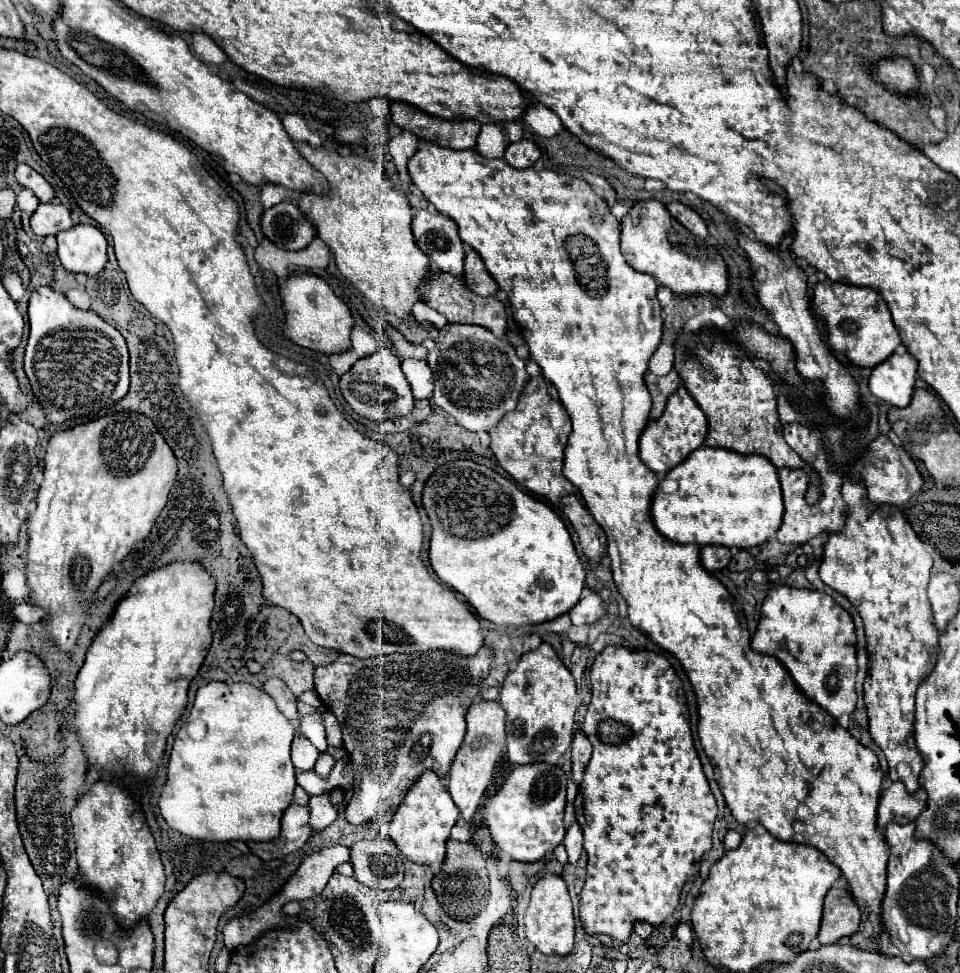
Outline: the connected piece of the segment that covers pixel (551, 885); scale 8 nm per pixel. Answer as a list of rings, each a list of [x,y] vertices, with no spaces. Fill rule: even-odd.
[[[546,875],[538,879],[538,883],[532,889],[530,905],[524,915],[524,927],[526,927],[526,939],[534,943],[538,951],[544,955],[558,955],[564,957],[572,953],[574,949],[574,915],[572,915],[572,901],[566,889],[566,883],[558,875]]]

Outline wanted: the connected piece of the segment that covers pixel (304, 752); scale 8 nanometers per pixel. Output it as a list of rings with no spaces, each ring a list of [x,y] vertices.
[[[297,734],[292,743],[292,763],[298,771],[310,771],[314,769],[318,759],[318,749],[304,739],[304,736]]]

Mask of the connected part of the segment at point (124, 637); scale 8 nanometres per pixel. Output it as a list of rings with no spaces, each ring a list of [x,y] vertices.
[[[176,561],[140,577],[128,593],[132,595],[116,605],[116,611],[100,629],[102,633],[88,649],[86,661],[76,677],[76,711],[72,723],[88,767],[98,769],[102,775],[124,771],[136,779],[154,779],[164,755],[166,737],[186,709],[188,685],[196,677],[212,643],[210,615],[214,607],[214,579],[196,563]]]

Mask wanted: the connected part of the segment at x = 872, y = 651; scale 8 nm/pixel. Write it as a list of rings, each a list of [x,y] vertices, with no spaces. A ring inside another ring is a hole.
[[[846,477],[842,483],[842,495],[850,507],[850,533],[834,533],[824,543],[820,579],[848,597],[858,609],[864,631],[866,631],[866,653],[868,653],[868,677],[864,681],[864,703],[868,711],[870,735],[876,745],[884,751],[888,759],[888,777],[892,781],[902,781],[910,793],[918,789],[918,775],[922,771],[922,757],[914,745],[914,701],[916,689],[922,679],[930,675],[938,653],[938,631],[932,625],[932,613],[926,597],[926,587],[932,569],[932,557],[924,551],[922,541],[912,531],[912,525],[904,513],[894,505],[876,505],[866,499],[862,483]],[[906,767],[906,773],[900,769]]]

